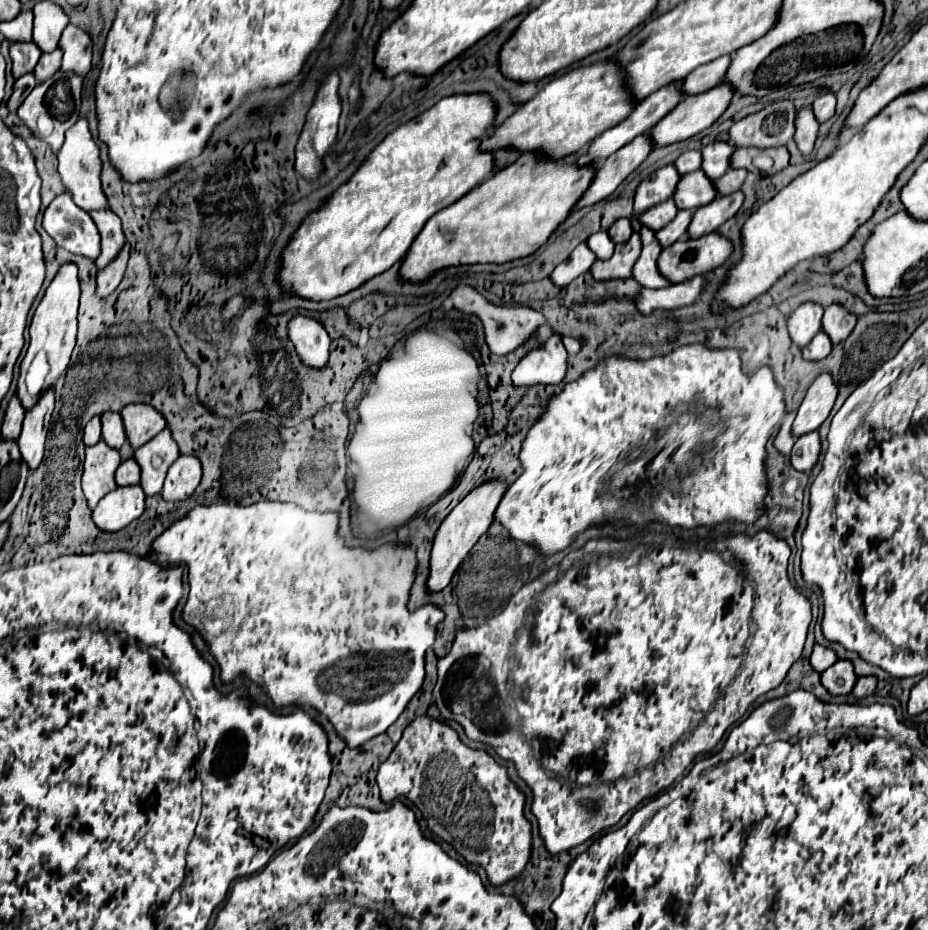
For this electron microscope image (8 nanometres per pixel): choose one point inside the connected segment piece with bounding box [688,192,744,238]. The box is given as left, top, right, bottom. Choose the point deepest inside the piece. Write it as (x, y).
(709, 217)

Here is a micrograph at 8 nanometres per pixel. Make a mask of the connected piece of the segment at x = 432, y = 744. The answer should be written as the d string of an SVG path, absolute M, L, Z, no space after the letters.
M426 714L416 718L404 730L388 760L380 766L376 782L380 786L380 798L386 804L400 796L414 802L422 810L428 830L448 842L460 856L466 858L466 862L482 866L492 886L504 886L506 882L518 878L518 874L526 868L532 850L532 824L524 816L526 794L510 780L506 766L498 764L486 750L474 750L462 744L458 732L446 722L434 720Z

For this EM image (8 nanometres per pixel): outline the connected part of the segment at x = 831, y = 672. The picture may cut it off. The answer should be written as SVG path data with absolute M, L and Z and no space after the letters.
M838 660L836 664L832 664L828 670L824 670L820 674L820 680L822 680L822 686L838 696L838 694L848 694L856 682L856 674L854 674L854 668L848 660Z

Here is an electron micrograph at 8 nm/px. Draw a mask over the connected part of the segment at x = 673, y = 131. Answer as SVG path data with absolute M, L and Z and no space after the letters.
M718 84L714 88L710 88L708 92L702 92L702 94L692 94L692 96L686 96L684 102L680 102L672 112L668 112L652 130L650 130L650 136L654 140L654 148L658 146L666 146L666 144L672 144L672 142L678 142L678 140L686 140L706 128L710 128L720 116L722 112L730 106L734 98L734 90L730 90L730 86L724 86Z

